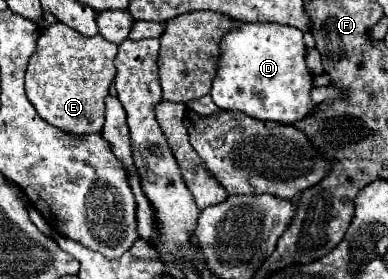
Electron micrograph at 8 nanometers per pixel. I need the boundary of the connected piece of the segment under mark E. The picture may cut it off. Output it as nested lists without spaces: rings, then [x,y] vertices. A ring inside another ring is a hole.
[[[54,23],[42,31],[36,51],[30,57],[26,97],[44,121],[66,133],[100,133],[104,125],[104,99],[116,75],[116,53],[118,47],[100,35],[86,37],[64,23]]]

